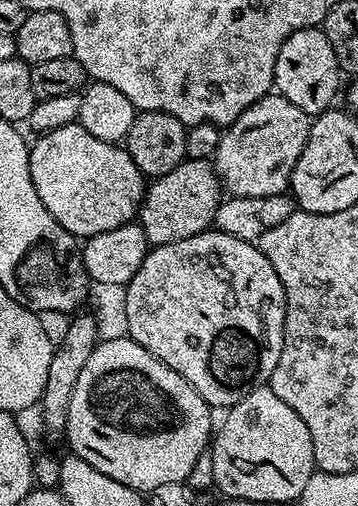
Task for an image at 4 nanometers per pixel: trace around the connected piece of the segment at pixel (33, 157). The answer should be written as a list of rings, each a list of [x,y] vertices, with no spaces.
[[[69,122],[66,126],[60,126],[54,130],[46,130],[38,138],[41,139],[37,143],[34,141],[29,148],[31,184],[35,184],[35,192],[39,192],[39,200],[43,200],[43,204],[47,207],[47,212],[51,212],[51,216],[55,216],[55,220],[59,220],[59,224],[63,224],[63,228],[67,228],[67,232],[73,235],[74,238],[84,240],[95,236],[99,232],[111,232],[111,228],[126,226],[138,217],[141,201],[145,199],[147,179],[144,174],[139,172],[139,168],[135,168],[135,160],[131,160],[131,156],[125,151],[124,145],[99,140],[95,136],[91,136],[91,132],[87,132],[87,128],[83,128],[77,122]]]

